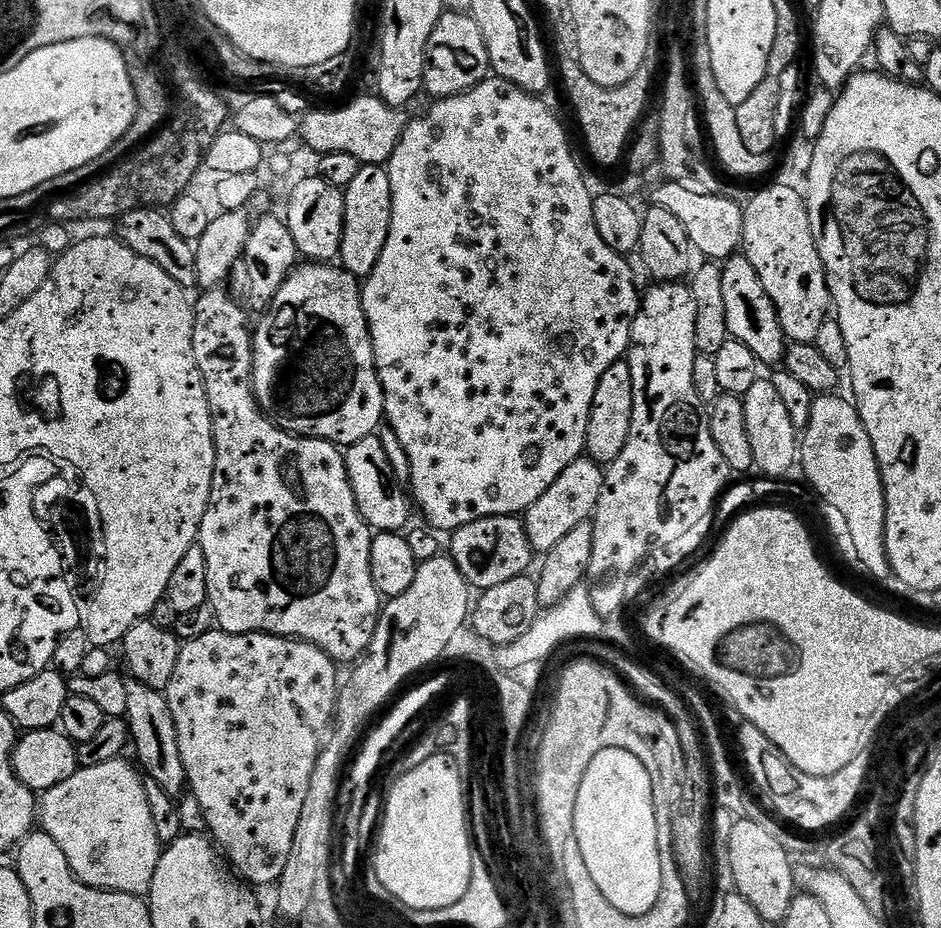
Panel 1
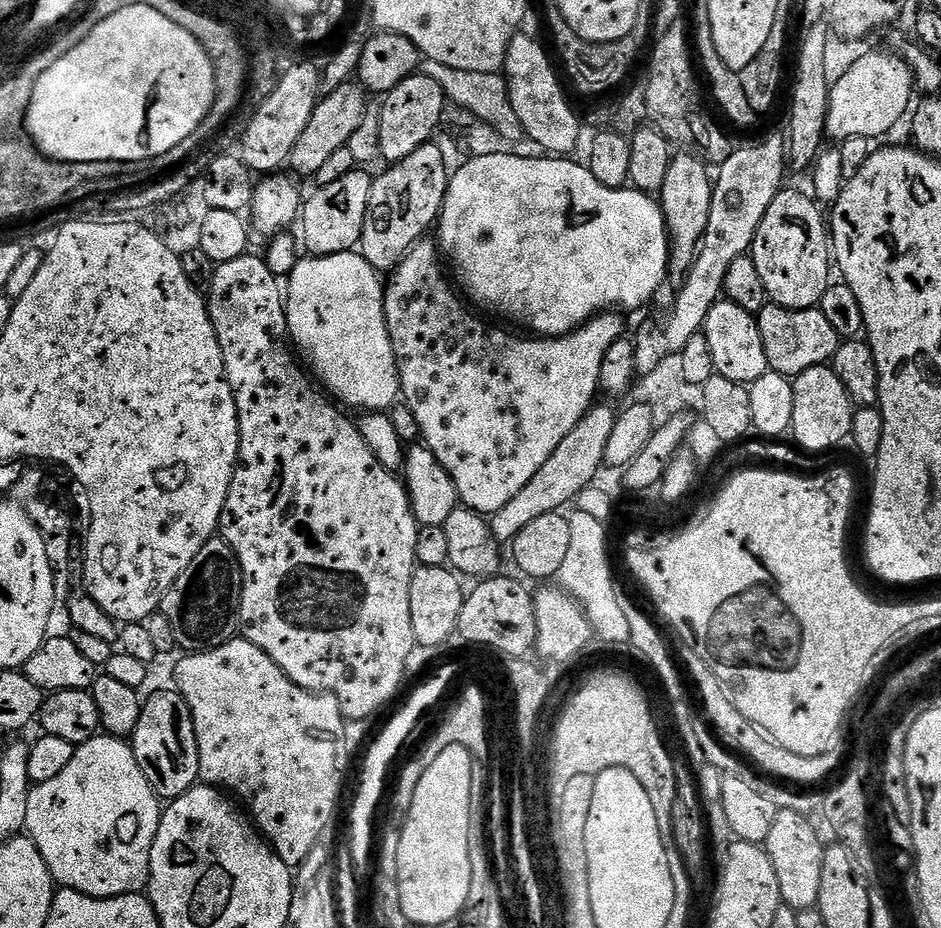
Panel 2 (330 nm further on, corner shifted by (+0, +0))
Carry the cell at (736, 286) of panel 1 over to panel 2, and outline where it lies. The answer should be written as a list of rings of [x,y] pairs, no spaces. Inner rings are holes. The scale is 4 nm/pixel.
[[[769,302],[758,314],[758,319],[769,369],[789,378],[800,376],[819,364],[828,364],[840,345],[840,335],[819,307],[794,310]]]

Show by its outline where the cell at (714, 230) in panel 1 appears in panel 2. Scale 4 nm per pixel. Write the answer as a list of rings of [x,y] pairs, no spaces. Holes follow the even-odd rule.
[[[870,50],[864,58],[859,58],[837,85],[831,87],[829,112],[825,120],[825,133],[836,140],[872,140],[875,136],[884,136],[900,119],[909,115],[913,107],[912,92],[914,81],[912,67],[905,62],[903,55],[891,56],[888,52]]]

